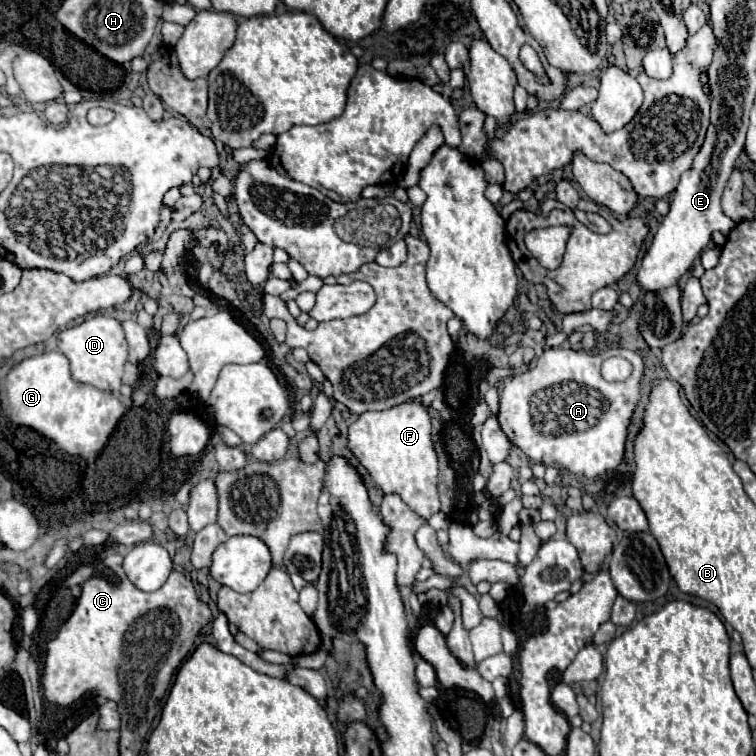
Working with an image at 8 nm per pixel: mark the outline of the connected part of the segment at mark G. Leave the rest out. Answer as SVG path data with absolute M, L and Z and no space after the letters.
M51 351L23 359L7 375L7 397L11 421L35 429L53 439L69 455L97 455L107 445L117 421L127 407L113 395L93 385L73 379L69 359L61 351Z

